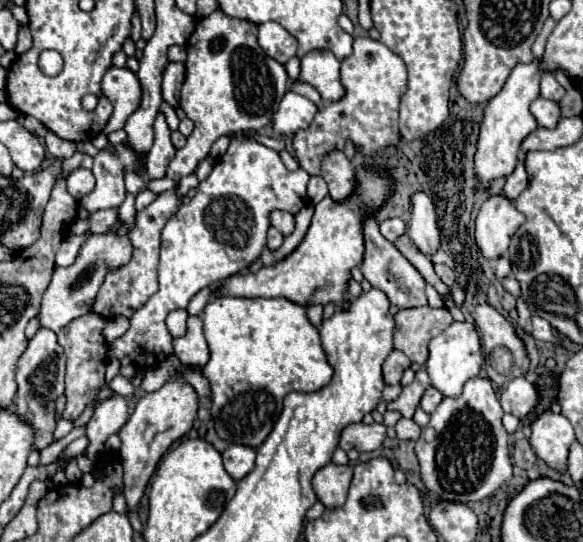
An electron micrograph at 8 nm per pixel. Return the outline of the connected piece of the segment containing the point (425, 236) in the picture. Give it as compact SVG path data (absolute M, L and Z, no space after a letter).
M422 191L412 197L412 219L408 235L412 245L424 255L434 255L440 249L440 229L436 225L434 205Z

